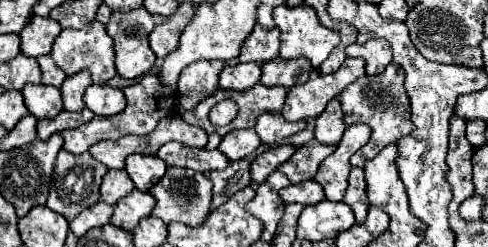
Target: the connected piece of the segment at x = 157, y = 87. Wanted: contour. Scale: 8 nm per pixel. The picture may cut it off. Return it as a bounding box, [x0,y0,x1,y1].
[61,73,173,155]

